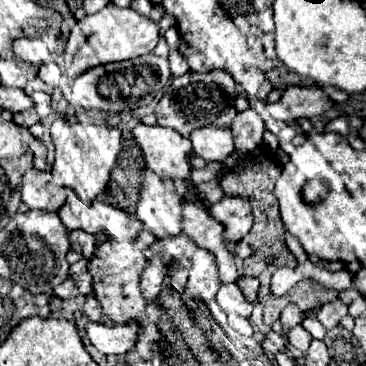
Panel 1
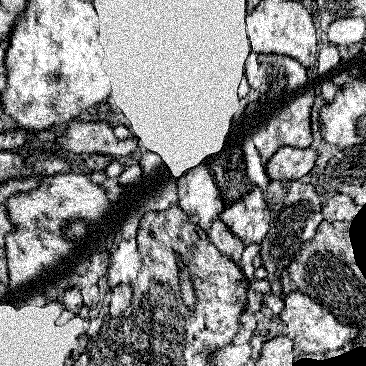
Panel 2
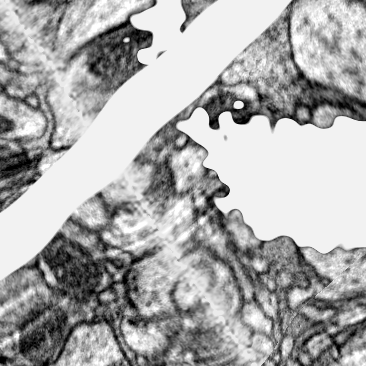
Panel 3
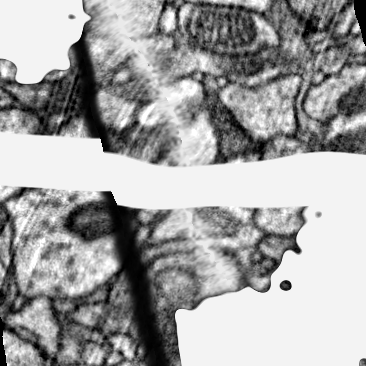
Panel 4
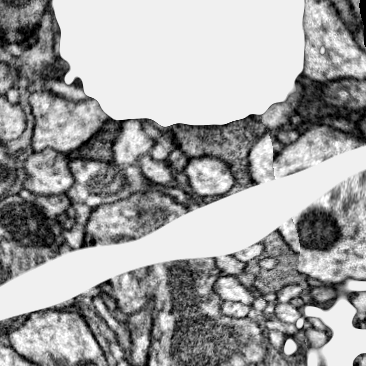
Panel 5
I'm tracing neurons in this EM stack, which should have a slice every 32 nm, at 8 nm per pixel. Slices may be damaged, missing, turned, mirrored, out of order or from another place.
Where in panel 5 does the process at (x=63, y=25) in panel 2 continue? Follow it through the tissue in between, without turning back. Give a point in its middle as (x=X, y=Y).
(x=311, y=38)

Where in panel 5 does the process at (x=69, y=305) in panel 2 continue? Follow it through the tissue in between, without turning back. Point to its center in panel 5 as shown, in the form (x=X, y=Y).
(x=289, y=292)

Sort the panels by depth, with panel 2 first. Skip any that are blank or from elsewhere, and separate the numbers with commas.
2, 1, 3, 4, 5

